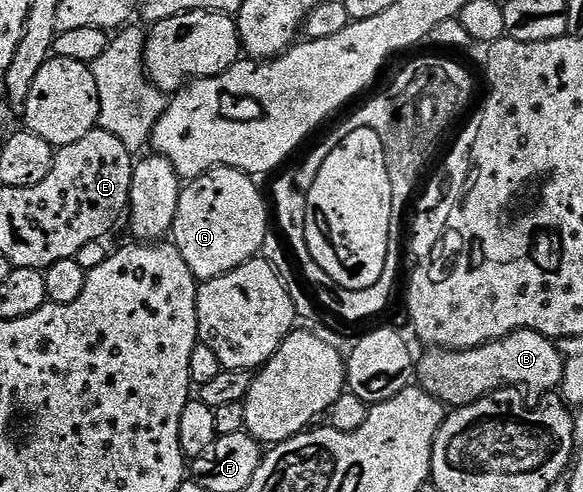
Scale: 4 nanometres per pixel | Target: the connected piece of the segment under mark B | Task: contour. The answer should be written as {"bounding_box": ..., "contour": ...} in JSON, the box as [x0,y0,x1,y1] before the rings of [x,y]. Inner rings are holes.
{"bounding_box":[415,329,565,409],"contour":[[[519,329],[476,349],[428,350],[422,359],[420,356],[415,375],[420,388],[434,393],[444,406],[456,409],[472,405],[494,389],[504,387],[528,385],[531,389],[547,389],[543,391],[558,390],[563,384],[564,364],[565,358],[552,338],[532,329]]]}

